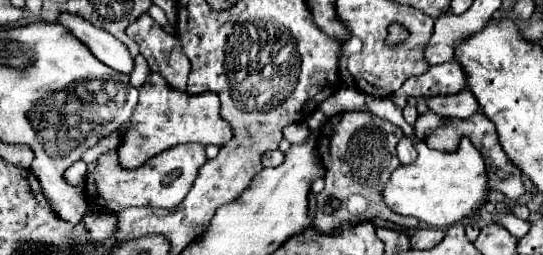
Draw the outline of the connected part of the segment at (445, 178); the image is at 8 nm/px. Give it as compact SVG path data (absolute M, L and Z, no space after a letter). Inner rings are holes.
M366 95L367 108L373 114L399 126L405 134L411 136L415 142L415 149L419 158L409 166L399 166L389 184L383 188L385 204L401 216L413 216L421 222L427 222L433 228L445 228L457 224L477 212L487 198L487 168L477 152L477 148L469 140L461 140L457 152L439 152L427 148L423 140L415 136L414 128L403 118L402 109L396 106L390 97L377 98Z

